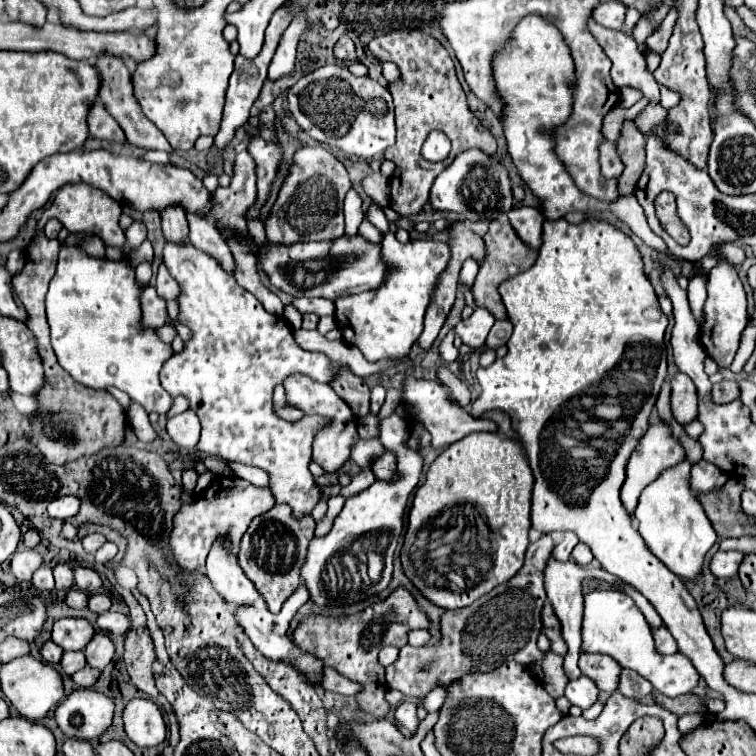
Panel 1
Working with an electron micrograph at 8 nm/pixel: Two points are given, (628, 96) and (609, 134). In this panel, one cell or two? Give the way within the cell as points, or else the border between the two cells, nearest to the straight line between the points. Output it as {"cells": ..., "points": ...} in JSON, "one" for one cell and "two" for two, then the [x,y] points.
{"cells":"two","points":[[618,106],[630,108],[630,106],[637,104],[640,101],[640,98],[643,97]]}

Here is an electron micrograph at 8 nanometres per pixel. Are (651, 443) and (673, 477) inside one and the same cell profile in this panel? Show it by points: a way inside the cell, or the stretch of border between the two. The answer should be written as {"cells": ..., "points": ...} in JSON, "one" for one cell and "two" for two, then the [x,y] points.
{"cells":"two","points":[[633,515],[644,488],[654,482],[657,475],[662,473],[662,470],[672,468],[672,466],[676,466],[676,464],[686,459]]}

